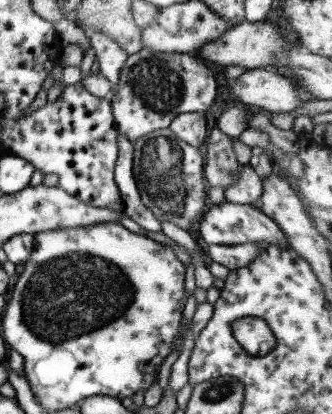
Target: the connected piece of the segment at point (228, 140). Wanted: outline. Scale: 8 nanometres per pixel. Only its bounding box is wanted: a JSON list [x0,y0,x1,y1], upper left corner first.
[204,126,240,190]

